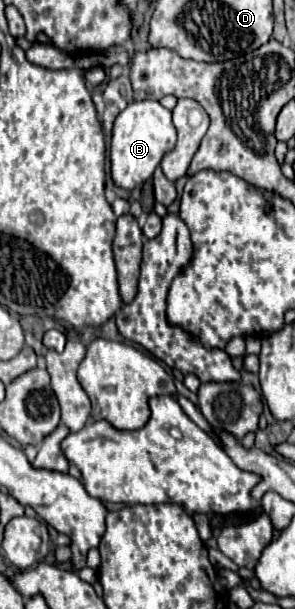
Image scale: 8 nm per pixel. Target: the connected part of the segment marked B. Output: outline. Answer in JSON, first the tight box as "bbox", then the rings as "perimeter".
{"bbox":[110,101,176,189],"perimeter":[[[132,101],[114,121],[112,143],[110,143],[110,173],[116,187],[134,189],[152,177],[160,165],[164,153],[176,143],[176,129],[170,119],[170,111],[158,101]]]}

